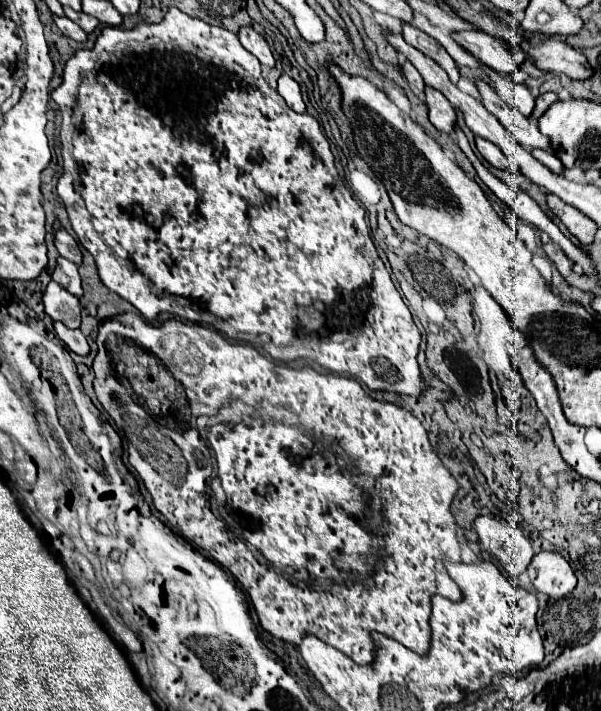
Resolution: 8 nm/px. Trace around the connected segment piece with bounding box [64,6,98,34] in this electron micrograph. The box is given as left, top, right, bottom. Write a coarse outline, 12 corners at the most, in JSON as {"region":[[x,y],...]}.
{"region":[[64,8],[72,22],[76,22],[86,34],[92,34],[98,26],[94,16]]}

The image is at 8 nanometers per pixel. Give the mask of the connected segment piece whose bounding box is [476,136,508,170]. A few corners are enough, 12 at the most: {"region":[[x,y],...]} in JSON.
{"region":[[476,136],[476,148],[490,166],[506,170],[506,156],[484,138]]}

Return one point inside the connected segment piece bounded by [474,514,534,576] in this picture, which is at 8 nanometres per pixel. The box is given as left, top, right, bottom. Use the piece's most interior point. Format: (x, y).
(507, 544)

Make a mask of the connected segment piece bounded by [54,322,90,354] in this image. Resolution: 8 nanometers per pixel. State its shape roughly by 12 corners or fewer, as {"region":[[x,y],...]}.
{"region":[[54,322],[56,336],[76,354],[90,352],[80,330],[70,330]]}

